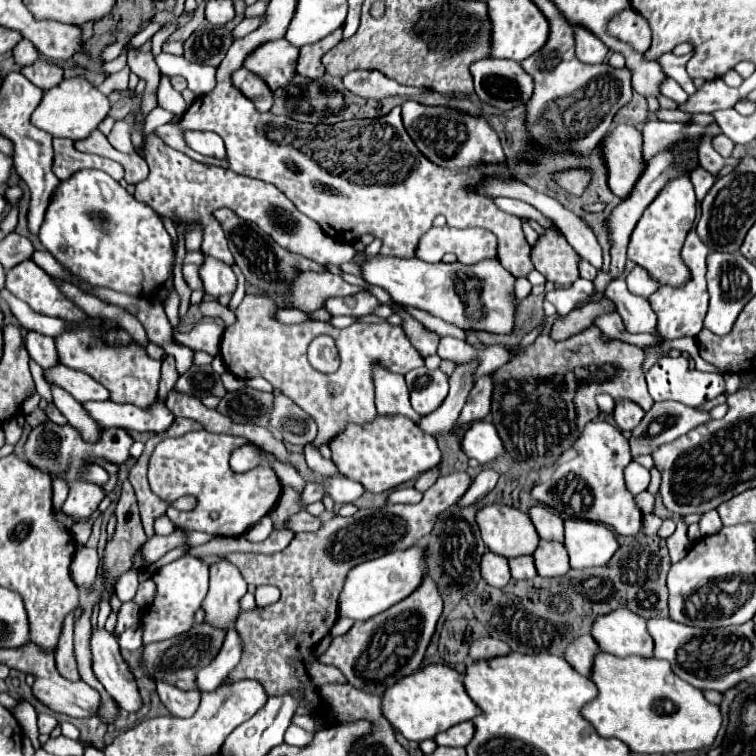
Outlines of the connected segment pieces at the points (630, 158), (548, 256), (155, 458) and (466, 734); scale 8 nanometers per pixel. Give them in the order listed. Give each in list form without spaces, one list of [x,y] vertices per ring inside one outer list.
[[[618,125],[600,143],[608,169],[608,187],[614,195],[626,197],[642,175],[642,133],[630,125]]]
[[[556,227],[554,233],[546,229],[532,247],[532,263],[552,283],[570,285],[578,279],[578,255]]]
[[[192,431],[178,439],[164,439],[156,445],[148,465],[148,483],[152,493],[168,503],[184,495],[192,495],[198,501],[192,511],[168,507],[170,521],[210,535],[240,537],[274,509],[282,487],[276,473],[268,465],[260,465],[246,473],[234,473],[230,469],[230,455],[242,443],[246,443],[242,437]]]
[[[464,721],[460,725],[454,725],[452,729],[446,729],[444,733],[438,733],[434,737],[436,745],[448,745],[448,747],[466,747],[472,739],[474,727],[470,721]]]

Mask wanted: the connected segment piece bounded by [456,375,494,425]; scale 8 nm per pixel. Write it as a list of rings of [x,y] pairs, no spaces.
[[[482,375],[474,389],[470,391],[470,397],[458,417],[456,425],[468,425],[474,419],[482,419],[490,413],[490,405],[492,405],[492,389],[494,389],[494,381],[490,379],[490,375]]]

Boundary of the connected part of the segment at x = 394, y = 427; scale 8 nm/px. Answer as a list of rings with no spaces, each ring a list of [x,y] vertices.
[[[376,415],[374,421],[364,425],[348,423],[340,435],[330,439],[328,447],[338,471],[348,479],[362,483],[370,493],[390,491],[406,481],[412,481],[422,473],[434,469],[442,459],[436,439],[424,433],[408,417],[400,415]]]

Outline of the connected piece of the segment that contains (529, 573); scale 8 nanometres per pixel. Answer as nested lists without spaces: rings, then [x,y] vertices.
[[[530,555],[512,557],[512,559],[508,559],[508,565],[510,565],[512,579],[530,579],[530,577],[536,577],[534,559]]]

